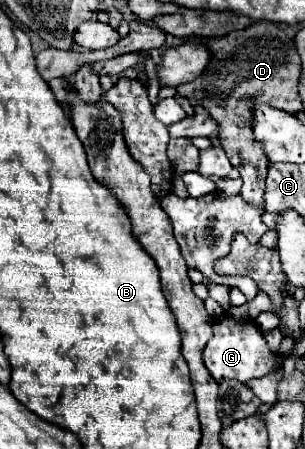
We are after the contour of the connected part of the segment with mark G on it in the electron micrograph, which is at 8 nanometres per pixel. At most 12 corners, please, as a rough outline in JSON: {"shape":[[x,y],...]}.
{"shape":[[225,314],[203,360],[217,382],[283,368],[255,322]]}

